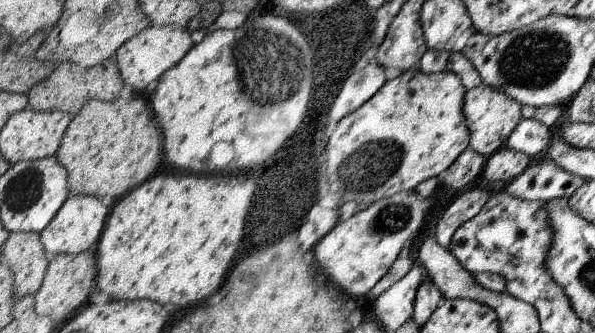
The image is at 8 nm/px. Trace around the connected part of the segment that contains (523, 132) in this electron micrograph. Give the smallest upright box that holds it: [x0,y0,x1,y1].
[506,118,553,157]

